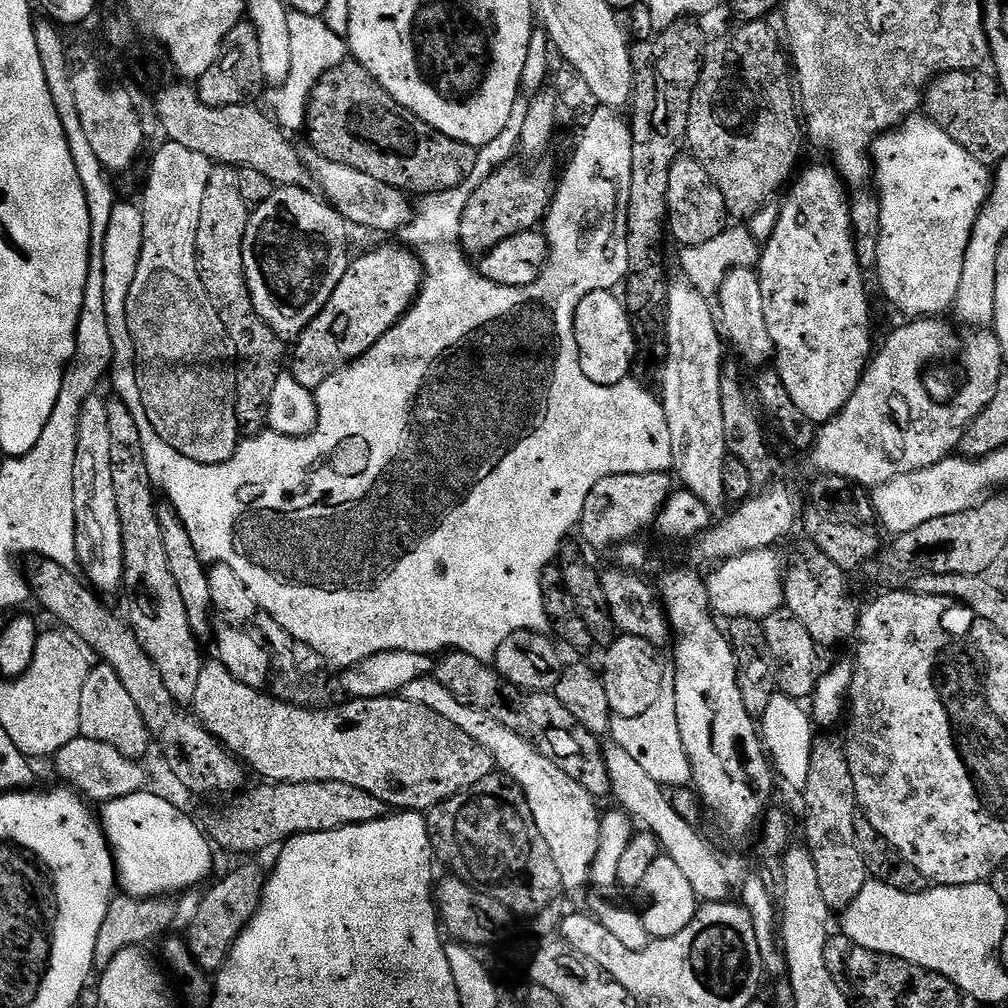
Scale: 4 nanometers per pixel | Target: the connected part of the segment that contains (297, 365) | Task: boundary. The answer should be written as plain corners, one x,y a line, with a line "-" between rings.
403,243
384,244
381,248
372,248
364,252
360,257
353,259
348,265
346,274
342,274
342,282
334,286
334,294
326,302
326,306
306,326
306,330
294,342
296,353
290,356
290,375
302,386
315,389
326,382
338,370
342,370
347,364
357,360
362,354
366,354
394,325
408,313
408,309
416,302
424,282
424,266
420,257
413,249

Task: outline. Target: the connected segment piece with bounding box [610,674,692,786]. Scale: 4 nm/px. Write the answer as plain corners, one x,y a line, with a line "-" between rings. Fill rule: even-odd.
665,675
662,694
658,702
654,702
651,713
629,720
613,719
610,736
617,746
642,765
642,770
646,770
654,782
665,786
688,786
692,784
692,763
686,754
686,746
682,746
682,734
678,734
678,714
674,710
675,681
675,675

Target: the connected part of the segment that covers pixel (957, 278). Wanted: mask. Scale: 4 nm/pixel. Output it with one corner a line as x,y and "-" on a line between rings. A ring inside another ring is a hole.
920,116
911,117
904,121
899,128
892,129
891,132
881,134
872,143
870,153
872,157
872,167
874,169
874,187
880,197
880,237
878,238
878,258
874,275
880,279
880,288
884,291
884,296
904,315
904,318
936,318
944,311
951,309
956,302
958,294
958,282
962,282
962,262
966,258
966,246
970,242
970,234
974,230
974,222
978,214
984,209
984,203
988,201
988,190
990,187
990,172
982,162
978,162
958,142
946,134
946,130
938,127
933,120

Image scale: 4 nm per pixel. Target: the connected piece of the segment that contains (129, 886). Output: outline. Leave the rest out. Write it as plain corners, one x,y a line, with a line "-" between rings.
148,791
103,805
98,823
116,861
119,887
129,896
164,898
172,894
168,892
180,892
202,883
211,874
213,845
205,829
203,832
182,809
175,808
166,797

